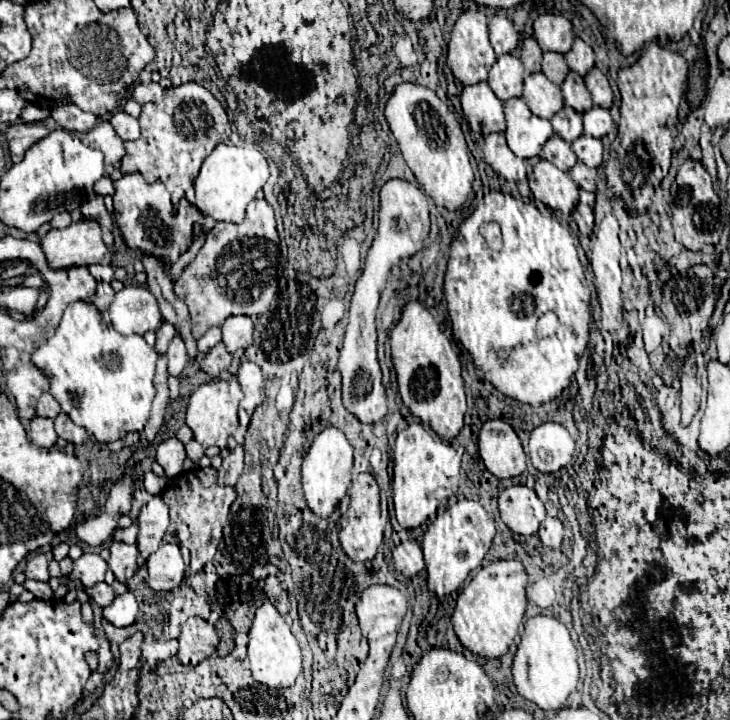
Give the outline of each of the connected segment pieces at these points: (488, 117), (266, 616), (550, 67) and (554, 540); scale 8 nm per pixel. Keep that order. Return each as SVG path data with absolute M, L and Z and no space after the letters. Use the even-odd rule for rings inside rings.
M480 81L476 85L466 85L460 95L460 103L472 131L488 135L506 129L502 101L494 95L494 91L486 81Z
M266 601L262 607L258 607L254 623L250 627L250 643L248 643L248 657L250 657L250 667L252 667L252 677L274 689L286 689L292 687L296 677L302 673L302 655L300 655L300 645L296 637L290 633L290 627L278 613L278 609Z
M544 53L542 73L544 73L550 81L562 85L562 81L564 81L564 77L566 77L568 71L570 71L570 69L568 69L562 53Z
M546 517L542 523L540 523L540 531L538 531L538 537L542 539L544 545L548 547L558 547L562 543L562 537L564 537L564 525L558 517Z

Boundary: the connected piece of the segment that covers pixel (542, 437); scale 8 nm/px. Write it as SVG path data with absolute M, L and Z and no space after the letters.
M548 421L530 433L530 459L538 471L554 473L566 467L572 455L574 441L560 423Z

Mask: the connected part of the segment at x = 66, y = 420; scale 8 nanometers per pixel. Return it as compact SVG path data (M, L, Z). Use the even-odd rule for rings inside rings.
M60 413L60 415L54 419L54 423L56 423L56 433L58 433L58 437L62 437L64 441L74 443L74 445L82 445L82 443L88 441L88 431L86 431L84 427L74 425L66 413Z

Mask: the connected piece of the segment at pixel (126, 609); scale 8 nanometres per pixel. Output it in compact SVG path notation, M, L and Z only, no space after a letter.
M126 591L118 595L112 605L104 607L104 619L110 621L114 627L128 627L136 621L138 615L138 603L132 595L132 591Z

